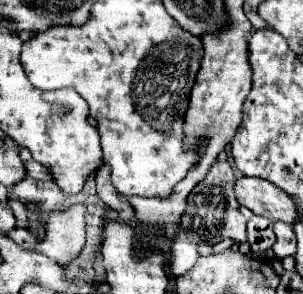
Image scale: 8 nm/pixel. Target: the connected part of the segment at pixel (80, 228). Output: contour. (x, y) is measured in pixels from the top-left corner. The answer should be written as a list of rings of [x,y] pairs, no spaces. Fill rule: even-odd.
[[[76,204],[66,212],[50,212],[46,220],[46,238],[34,240],[30,234],[30,248],[46,254],[50,260],[68,266],[86,242],[84,206]]]

